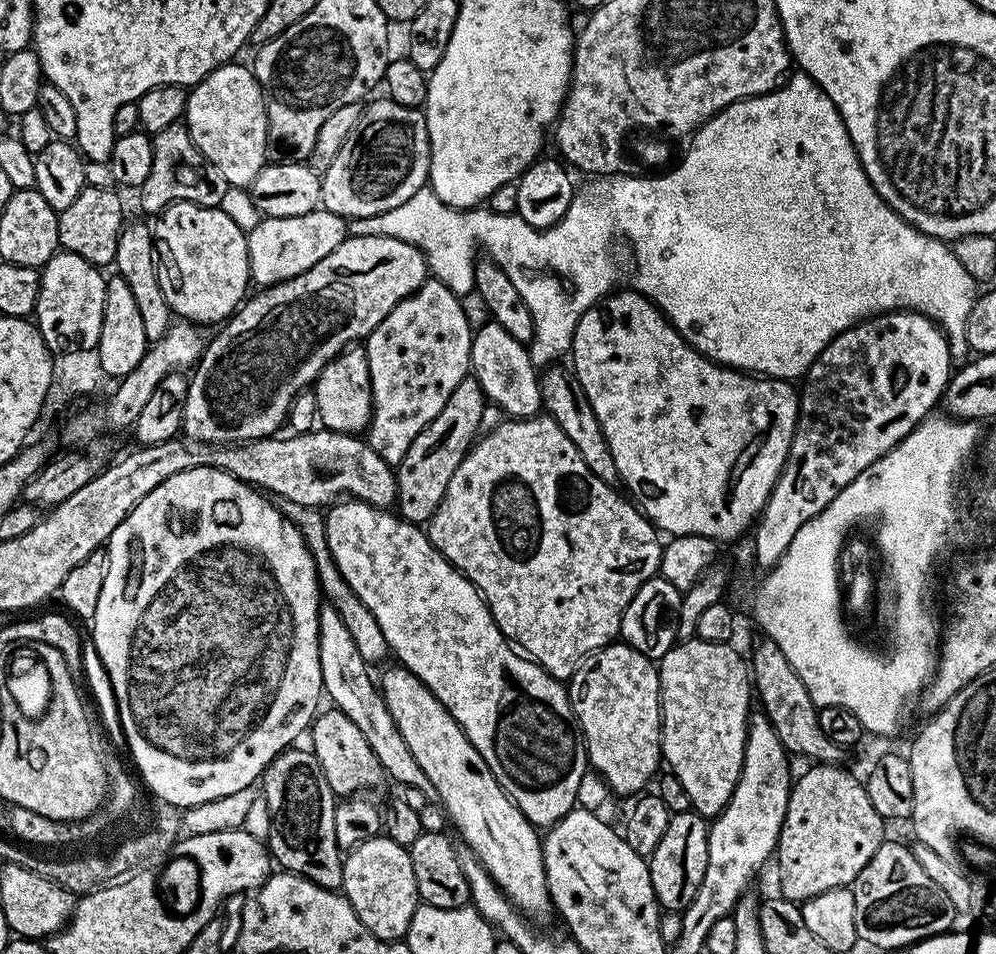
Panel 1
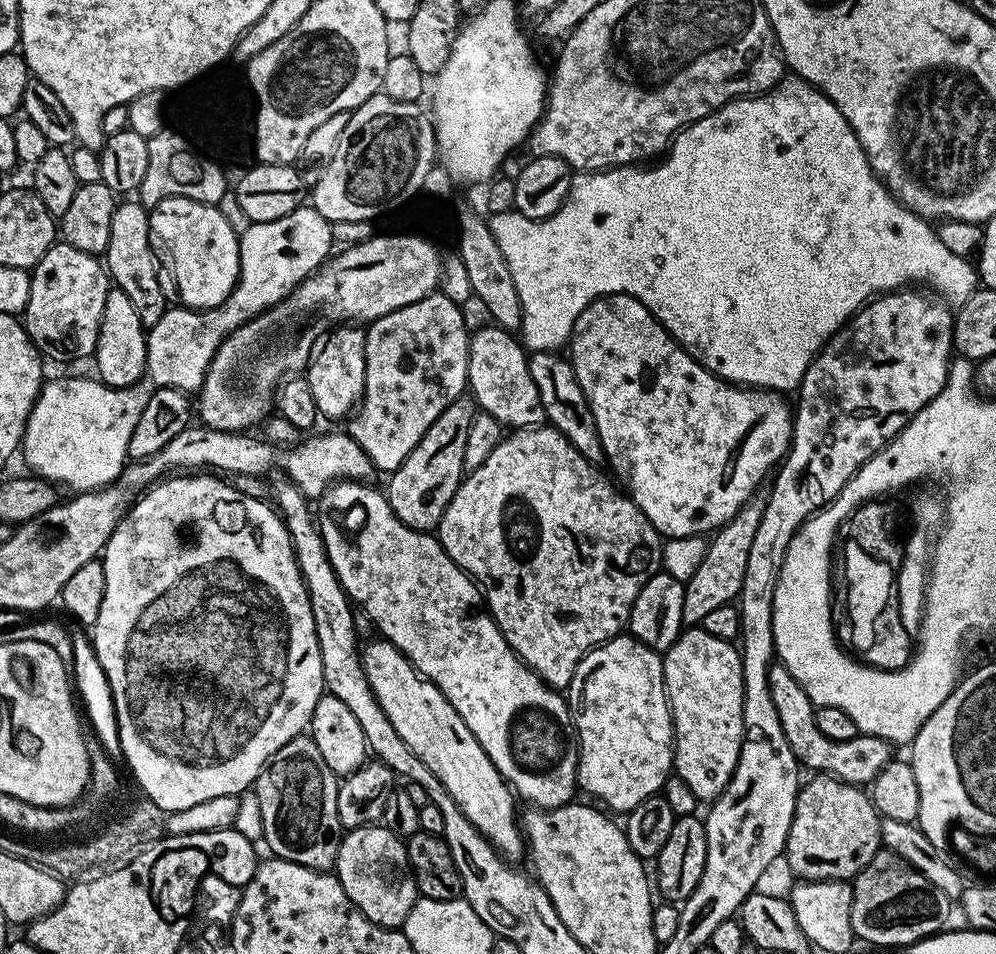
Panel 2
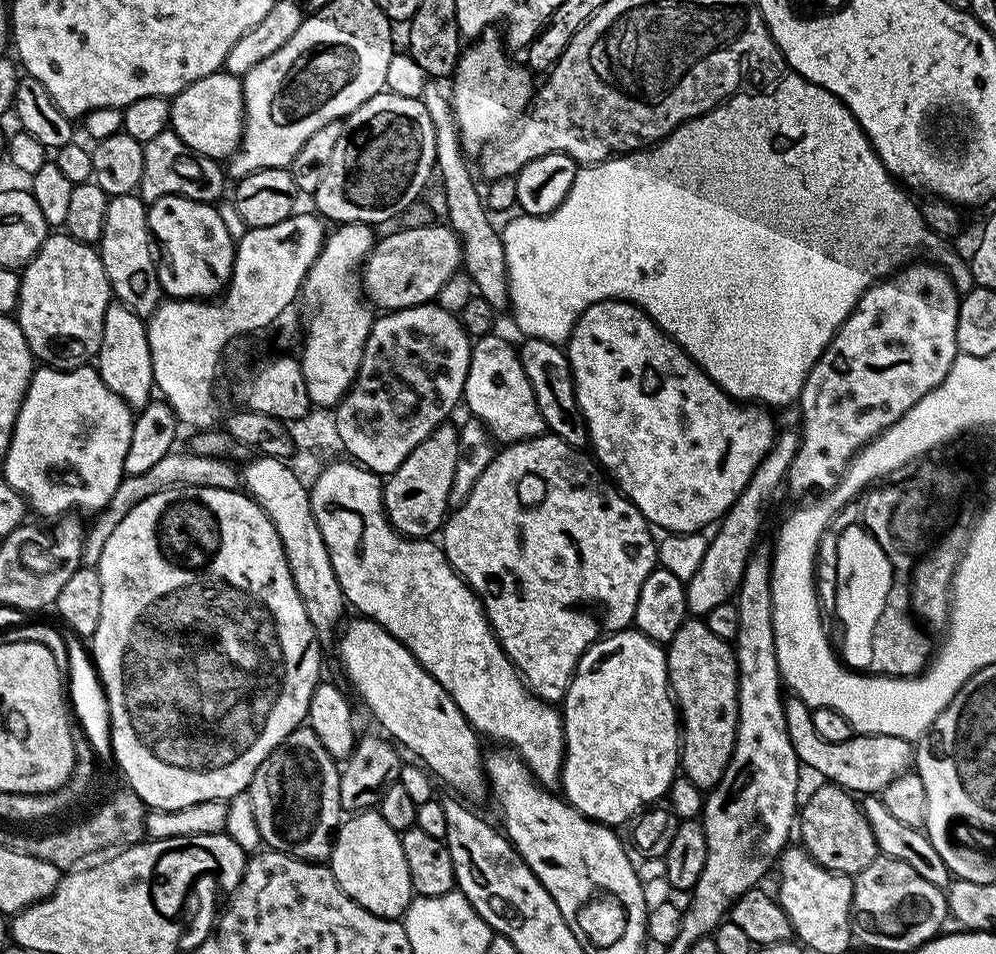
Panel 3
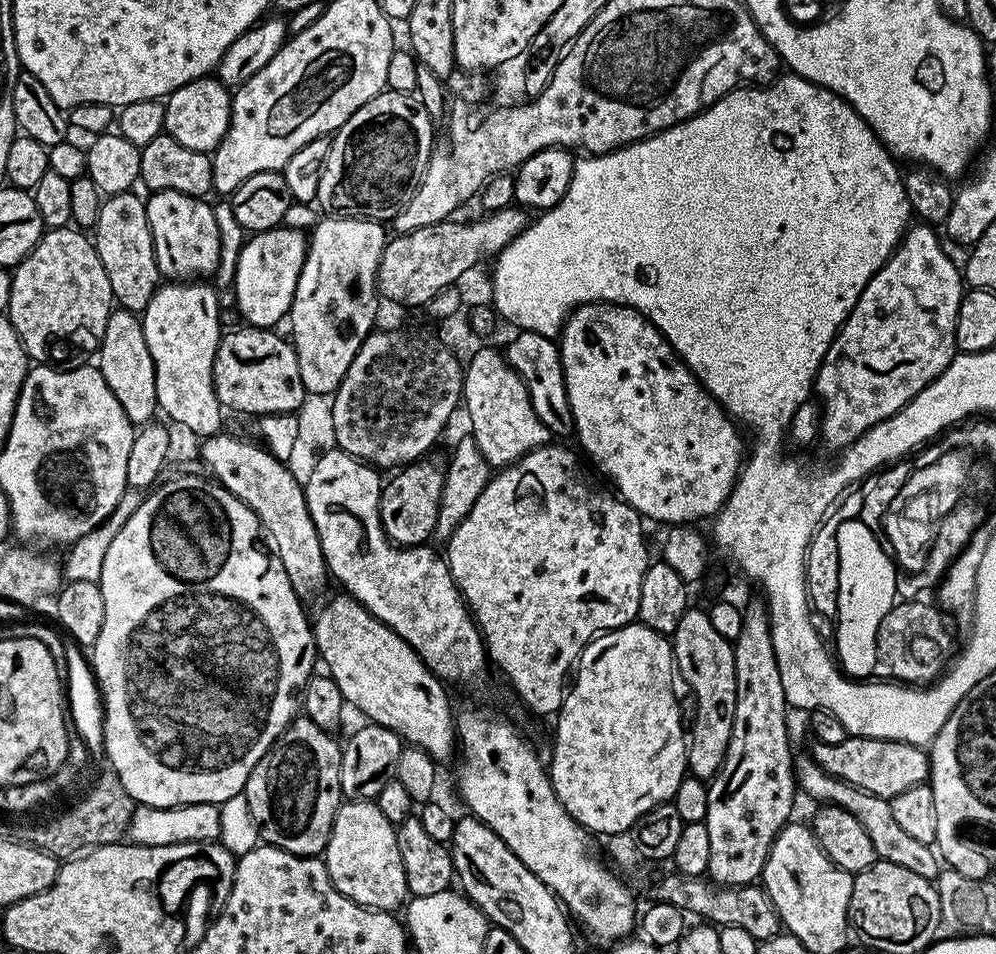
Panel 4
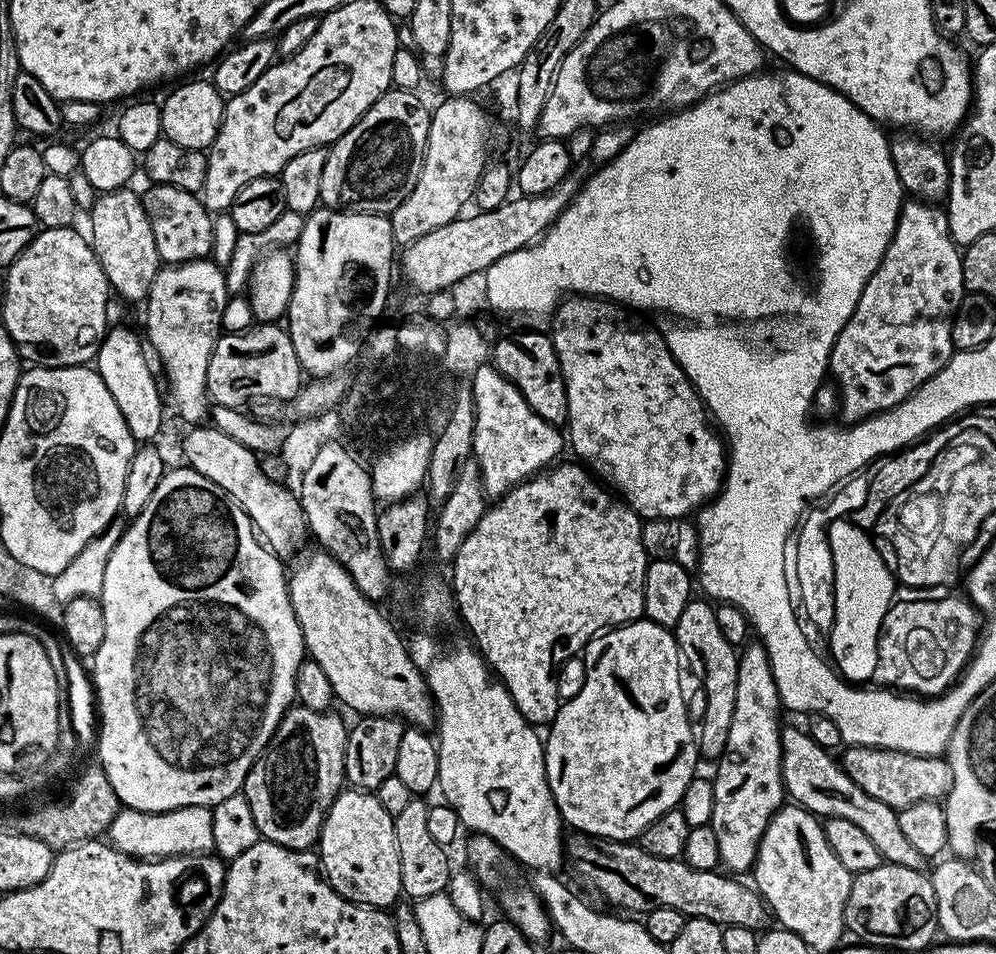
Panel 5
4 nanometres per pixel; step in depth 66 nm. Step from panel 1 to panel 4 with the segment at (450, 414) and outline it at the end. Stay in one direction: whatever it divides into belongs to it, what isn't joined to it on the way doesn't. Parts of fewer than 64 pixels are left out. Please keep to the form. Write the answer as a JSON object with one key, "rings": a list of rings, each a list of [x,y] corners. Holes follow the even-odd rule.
{"rings":[[[421,458],[405,464],[395,473],[392,481],[380,490],[380,524],[388,539],[397,546],[414,548],[433,539],[438,526],[439,502],[442,500],[445,469],[432,458]]]}

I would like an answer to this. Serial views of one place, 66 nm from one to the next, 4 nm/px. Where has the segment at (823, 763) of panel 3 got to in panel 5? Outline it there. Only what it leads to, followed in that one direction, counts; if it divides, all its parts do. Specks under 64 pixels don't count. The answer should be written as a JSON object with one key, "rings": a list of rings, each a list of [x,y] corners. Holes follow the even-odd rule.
{"rings":[[[853,744],[843,749],[842,766],[870,798],[886,802],[886,806],[897,810],[923,800],[939,801],[947,797],[948,788],[952,785],[952,775],[948,761],[943,755],[919,756],[895,752],[889,748],[867,748]]]}

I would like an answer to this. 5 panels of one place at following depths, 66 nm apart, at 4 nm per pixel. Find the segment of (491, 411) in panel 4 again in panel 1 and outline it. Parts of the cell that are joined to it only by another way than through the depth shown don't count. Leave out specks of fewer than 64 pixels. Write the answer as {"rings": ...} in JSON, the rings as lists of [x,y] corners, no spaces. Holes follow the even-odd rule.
{"rings":[[[489,322],[473,331],[470,372],[482,386],[485,401],[497,404],[505,417],[523,418],[541,411],[540,377],[537,365],[532,363],[531,351],[507,330],[502,330],[502,326]]]}

